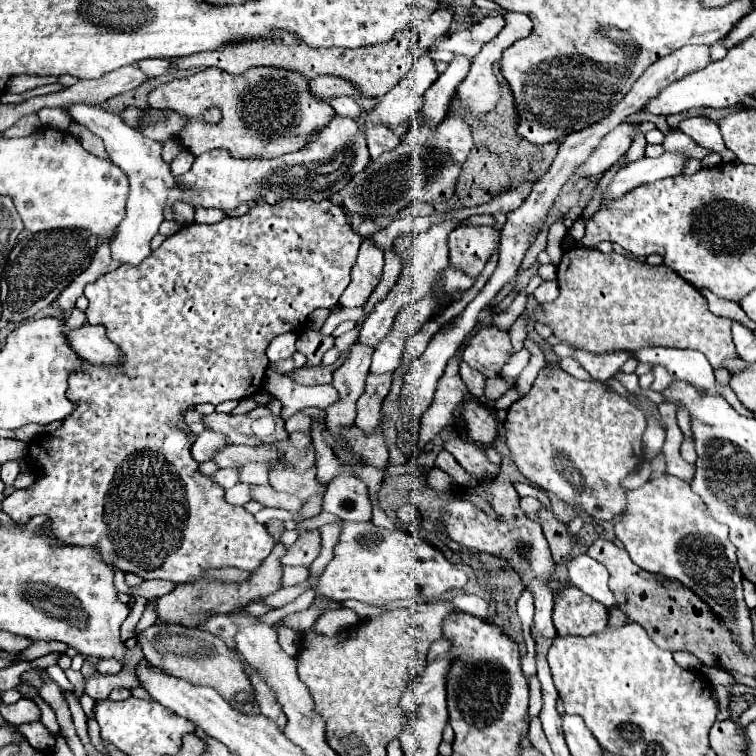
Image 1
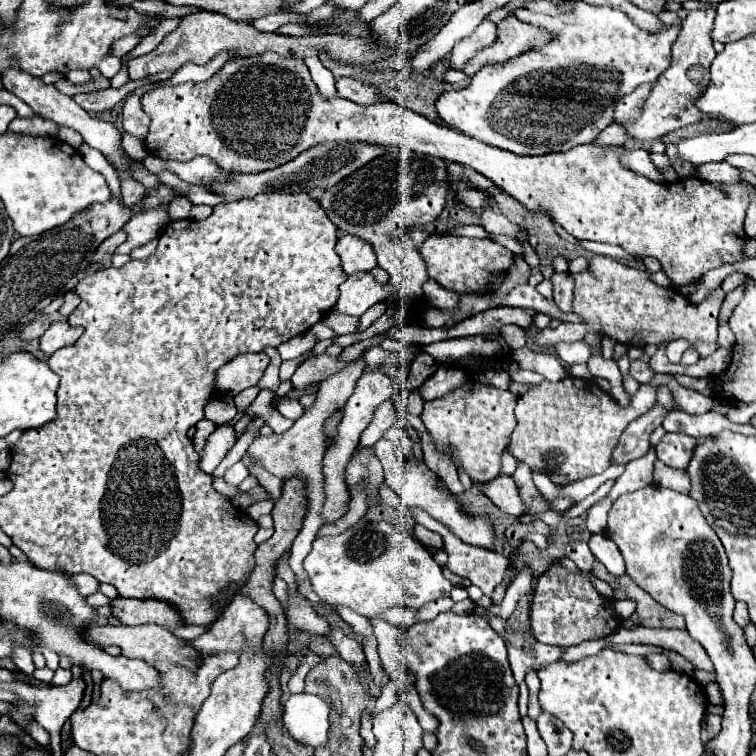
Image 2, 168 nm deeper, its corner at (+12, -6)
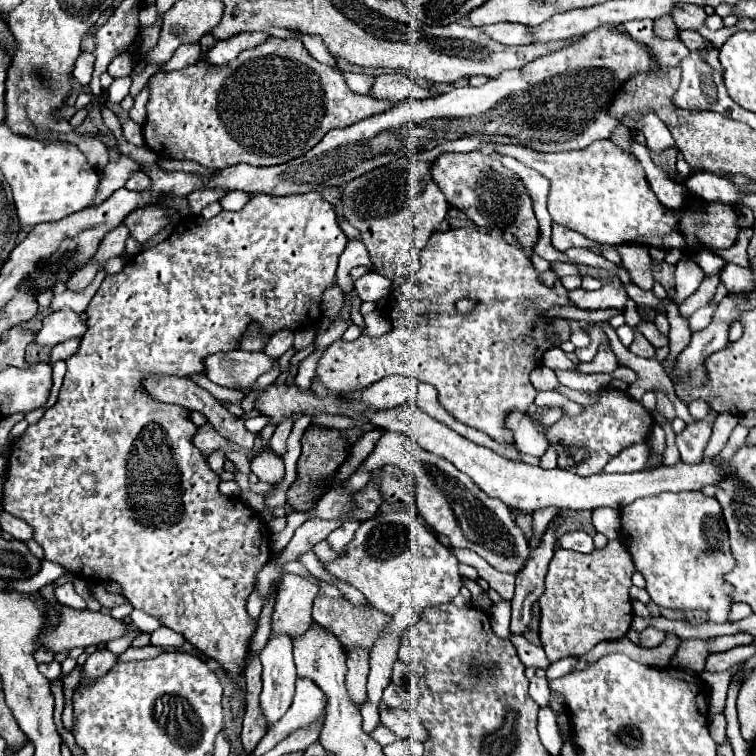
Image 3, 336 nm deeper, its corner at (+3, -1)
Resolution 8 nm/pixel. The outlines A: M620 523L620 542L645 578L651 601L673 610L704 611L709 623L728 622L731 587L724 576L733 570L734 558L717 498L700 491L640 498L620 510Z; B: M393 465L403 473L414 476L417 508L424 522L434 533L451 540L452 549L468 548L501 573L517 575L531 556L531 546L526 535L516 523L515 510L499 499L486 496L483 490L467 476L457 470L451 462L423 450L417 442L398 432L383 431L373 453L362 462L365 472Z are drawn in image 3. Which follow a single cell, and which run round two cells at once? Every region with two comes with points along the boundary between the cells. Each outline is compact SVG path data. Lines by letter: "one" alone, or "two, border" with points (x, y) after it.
A: one
B: one

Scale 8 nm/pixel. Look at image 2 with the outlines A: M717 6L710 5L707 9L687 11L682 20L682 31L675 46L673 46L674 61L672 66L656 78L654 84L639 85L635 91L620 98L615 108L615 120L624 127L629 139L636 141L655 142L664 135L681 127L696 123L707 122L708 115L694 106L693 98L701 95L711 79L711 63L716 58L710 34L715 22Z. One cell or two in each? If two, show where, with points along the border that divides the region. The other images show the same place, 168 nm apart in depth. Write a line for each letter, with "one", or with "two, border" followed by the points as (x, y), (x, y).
A: two, border (653, 84), (644, 96), (636, 117), (622, 125)

